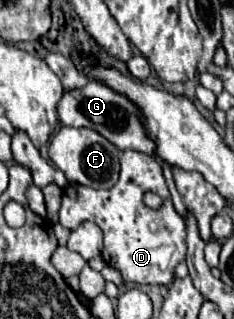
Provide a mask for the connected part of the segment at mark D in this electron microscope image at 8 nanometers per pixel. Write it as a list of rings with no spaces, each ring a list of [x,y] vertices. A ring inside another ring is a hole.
[[[131,150],[123,152],[119,180],[107,190],[95,190],[81,184],[69,184],[63,190],[59,224],[75,230],[85,220],[95,222],[103,230],[103,260],[117,268],[125,282],[169,286],[173,282],[175,266],[185,260],[185,220],[173,208],[161,164],[147,154]],[[149,190],[163,198],[161,208],[153,210],[143,204],[143,194]]]

